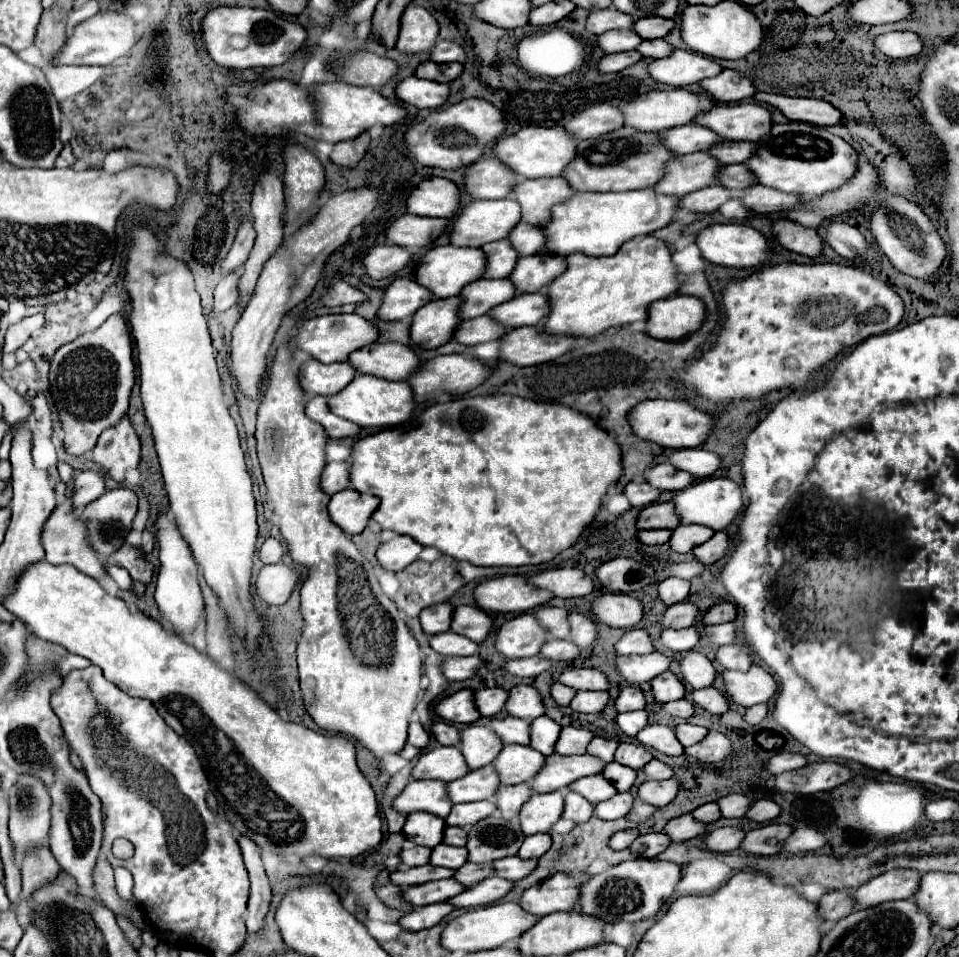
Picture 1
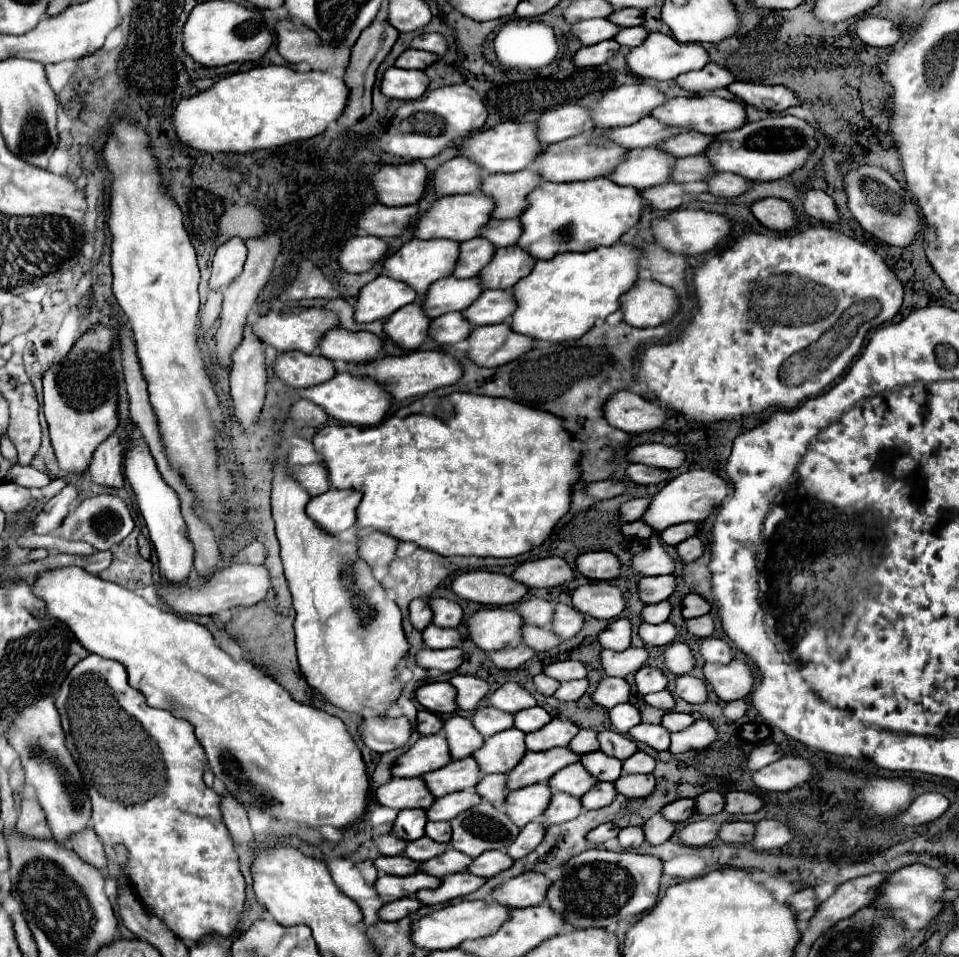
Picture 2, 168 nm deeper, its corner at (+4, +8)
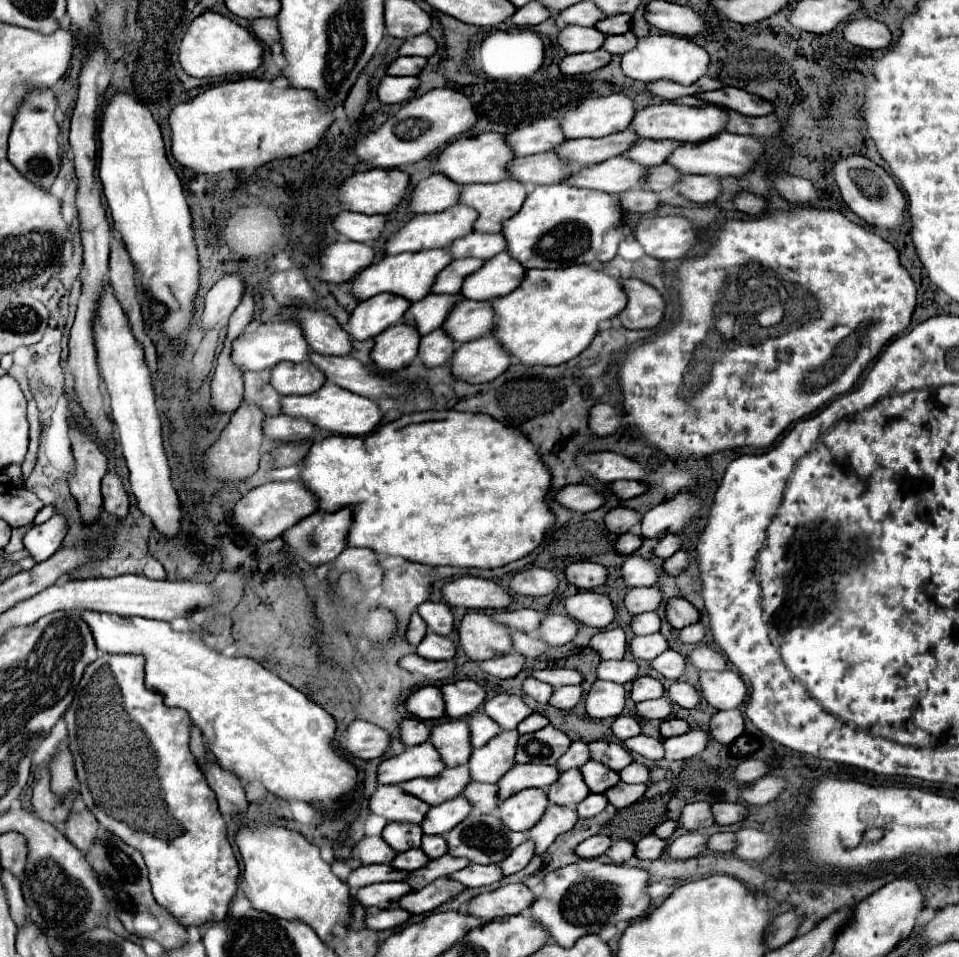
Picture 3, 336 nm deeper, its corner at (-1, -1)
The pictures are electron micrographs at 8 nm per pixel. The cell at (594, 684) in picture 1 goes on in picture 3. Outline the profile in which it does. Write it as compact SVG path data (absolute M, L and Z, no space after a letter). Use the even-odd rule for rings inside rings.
M546 668L546 670L534 670L532 676L540 682L546 682L554 688L566 686L566 684L582 684L582 676L576 670L566 668Z

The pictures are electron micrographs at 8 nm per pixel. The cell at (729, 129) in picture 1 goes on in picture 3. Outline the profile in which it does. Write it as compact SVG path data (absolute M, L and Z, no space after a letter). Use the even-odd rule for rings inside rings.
M662 102L656 106L646 106L636 112L636 118L632 118L630 128L640 134L642 138L650 140L678 140L678 142L702 142L716 134L720 134L726 128L726 112L718 106L706 104L706 106L678 106L672 102Z

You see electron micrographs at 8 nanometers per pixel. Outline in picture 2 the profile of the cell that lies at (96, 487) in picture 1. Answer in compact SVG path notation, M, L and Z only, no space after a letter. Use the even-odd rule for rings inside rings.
M65 485L61 489L59 495L55 495L53 499L49 499L49 503L43 507L43 513L39 511L39 515L35 517L35 525L33 525L33 533L49 533L53 531L69 513L69 509L73 507L73 503L77 501L77 489L75 485Z

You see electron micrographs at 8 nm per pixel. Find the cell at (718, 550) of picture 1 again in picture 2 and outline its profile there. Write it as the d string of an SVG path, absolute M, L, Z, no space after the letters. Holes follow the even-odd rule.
M689 537L687 541L683 541L683 543L679 543L677 545L677 553L679 553L679 557L683 559L683 561L695 561L695 559L699 559L701 557L701 553L703 553L703 543L701 543L701 539L699 537Z

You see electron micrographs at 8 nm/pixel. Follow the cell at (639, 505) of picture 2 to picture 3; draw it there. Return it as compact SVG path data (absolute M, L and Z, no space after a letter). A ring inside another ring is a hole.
M618 506L618 508L614 508L614 510L610 510L606 514L604 524L606 524L608 532L612 532L612 534L624 534L624 532L636 528L640 524L640 518L642 518L642 514L638 514L636 510Z

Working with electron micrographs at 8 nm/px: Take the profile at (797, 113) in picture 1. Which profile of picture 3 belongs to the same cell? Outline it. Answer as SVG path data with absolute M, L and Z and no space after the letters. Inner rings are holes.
M724 86L720 90L706 92L704 96L696 94L696 98L704 100L704 102L722 102L722 104L716 104L716 106L722 106L722 108L746 114L746 116L764 116L764 114L774 112L774 108L772 108L770 102L762 100L756 94L750 94L746 90L732 88L732 86Z

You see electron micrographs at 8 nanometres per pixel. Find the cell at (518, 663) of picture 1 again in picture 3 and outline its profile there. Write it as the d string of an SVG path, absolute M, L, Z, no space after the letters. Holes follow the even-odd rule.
M510 652L510 654L498 656L498 658L490 658L490 660L480 662L480 668L486 674L492 674L496 678L512 678L522 670L522 666L524 666L524 658L520 654L516 654L516 652Z

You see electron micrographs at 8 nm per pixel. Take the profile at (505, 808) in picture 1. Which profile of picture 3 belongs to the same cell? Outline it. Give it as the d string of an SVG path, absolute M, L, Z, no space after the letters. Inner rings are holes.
M470 780L468 786L464 788L464 798L468 798L468 802L472 802L472 808L476 812L488 814L494 812L498 806L498 794L496 794L496 784L482 784L482 782L474 782Z

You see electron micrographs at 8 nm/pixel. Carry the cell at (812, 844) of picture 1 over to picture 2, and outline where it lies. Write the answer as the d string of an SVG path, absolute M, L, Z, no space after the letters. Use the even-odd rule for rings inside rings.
M763 819L755 823L755 827L757 831L755 831L755 839L751 845L759 851L771 851L793 841L791 829L777 819Z

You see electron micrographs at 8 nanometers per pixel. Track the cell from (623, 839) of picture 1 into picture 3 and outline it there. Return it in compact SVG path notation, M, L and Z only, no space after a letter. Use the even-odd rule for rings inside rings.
M596 834L596 836L580 842L580 846L576 846L576 856L580 856L580 858L596 858L596 856L604 854L610 848L610 844L612 844L612 840L608 836Z

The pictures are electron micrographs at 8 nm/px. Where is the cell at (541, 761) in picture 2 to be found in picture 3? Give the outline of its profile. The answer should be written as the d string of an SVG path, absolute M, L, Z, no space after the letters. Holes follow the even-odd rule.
M528 764L528 766L512 766L496 784L498 786L498 798L506 800L512 794L524 790L524 788L546 788L560 776L556 766L546 764Z

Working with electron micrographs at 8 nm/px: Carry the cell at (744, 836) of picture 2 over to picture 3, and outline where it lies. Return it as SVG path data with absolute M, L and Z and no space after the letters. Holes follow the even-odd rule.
M714 834L714 836L708 838L708 844L706 844L706 846L708 846L710 852L726 854L726 852L730 852L730 850L736 846L734 834Z

